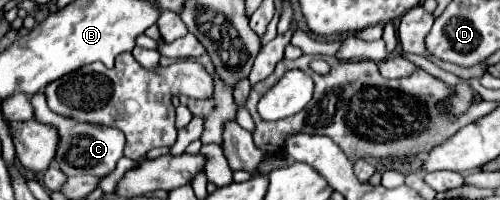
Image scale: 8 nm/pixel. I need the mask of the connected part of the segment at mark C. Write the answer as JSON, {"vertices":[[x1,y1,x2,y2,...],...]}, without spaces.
{"vertices":[[43,92,33,94,31,104,35,108,35,118,39,122,57,126,57,130,61,134,61,144,59,144,55,160,57,160,59,168,63,170,63,174,67,174,67,176,79,176,79,174,107,176,115,170,115,164,123,156,123,148,125,148,125,136,123,136,121,130,107,128,107,126,97,126,97,124,81,124,81,122,75,122,73,118,57,116,55,112,49,110]]}

